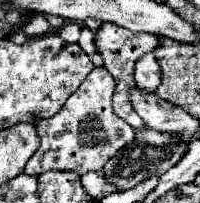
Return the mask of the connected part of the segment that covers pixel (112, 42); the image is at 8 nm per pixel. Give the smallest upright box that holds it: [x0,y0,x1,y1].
[95,23,159,129]

